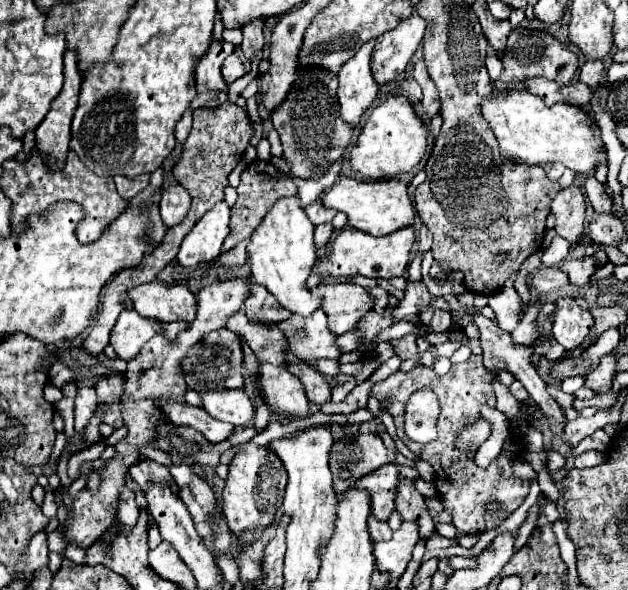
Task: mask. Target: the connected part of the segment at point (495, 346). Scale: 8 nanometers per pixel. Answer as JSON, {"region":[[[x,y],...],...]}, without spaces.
{"region":[[[475,314],[475,324],[479,326],[479,332],[481,332],[481,348],[483,348],[485,368],[487,368],[487,370],[493,370],[493,372],[509,370],[519,382],[523,382],[523,386],[527,388],[527,392],[531,394],[531,398],[537,402],[537,406],[541,408],[541,414],[543,414],[547,420],[551,420],[551,422],[555,422],[555,424],[565,424],[565,422],[567,422],[565,414],[561,412],[559,404],[557,404],[557,402],[547,394],[547,390],[545,390],[547,382],[537,374],[537,370],[535,370],[535,368],[531,366],[531,362],[529,362],[529,358],[531,358],[531,354],[533,354],[533,348],[531,348],[531,346],[515,346],[515,344],[511,342],[511,338],[509,338],[507,332],[503,332],[493,320],[487,320],[487,318],[481,316],[481,314]]]}

